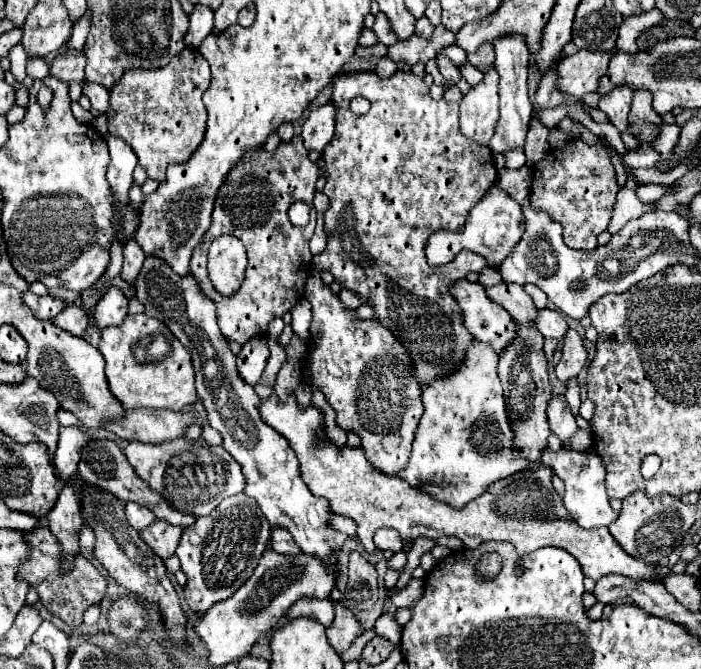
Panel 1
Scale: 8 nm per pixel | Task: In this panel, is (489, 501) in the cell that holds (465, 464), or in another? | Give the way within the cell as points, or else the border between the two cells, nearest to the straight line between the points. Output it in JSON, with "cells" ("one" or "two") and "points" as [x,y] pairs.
{"cells":"two","points":[[442,501],[449,502],[456,508],[462,508],[470,500],[484,494],[490,484],[518,472]]}

